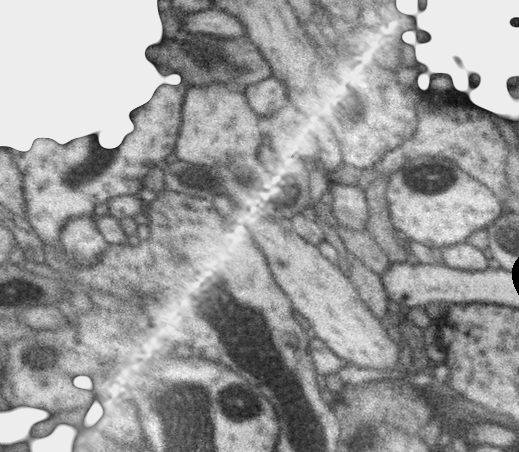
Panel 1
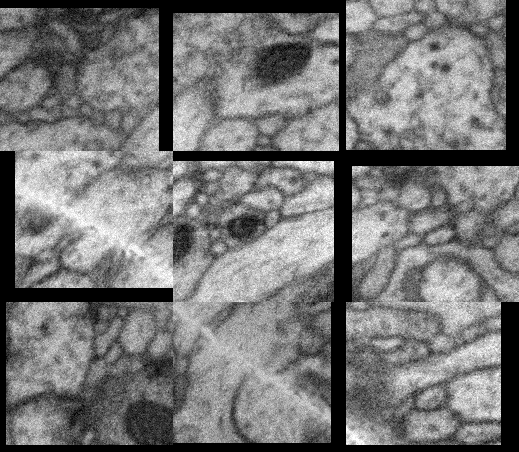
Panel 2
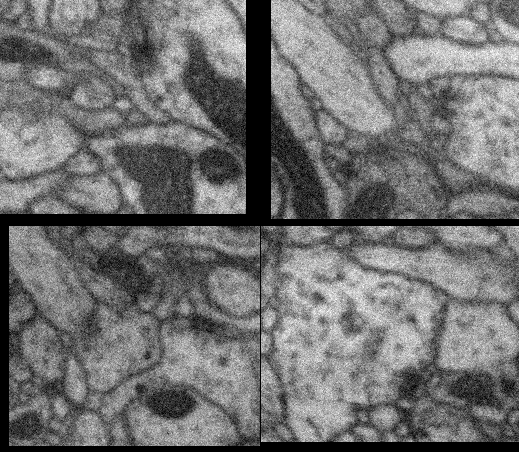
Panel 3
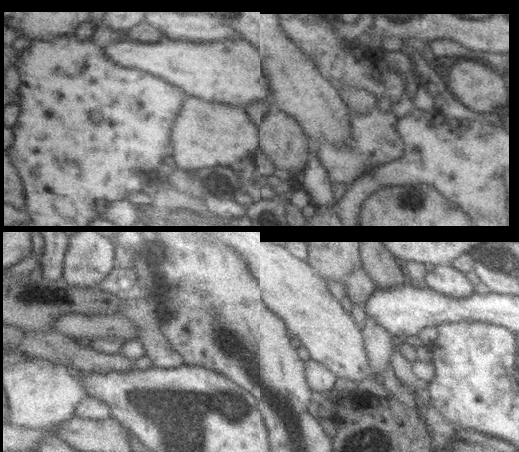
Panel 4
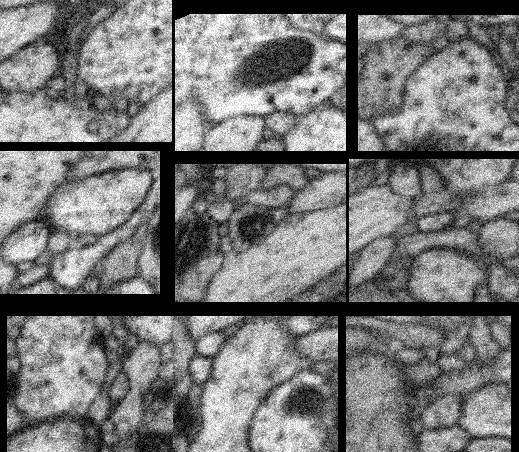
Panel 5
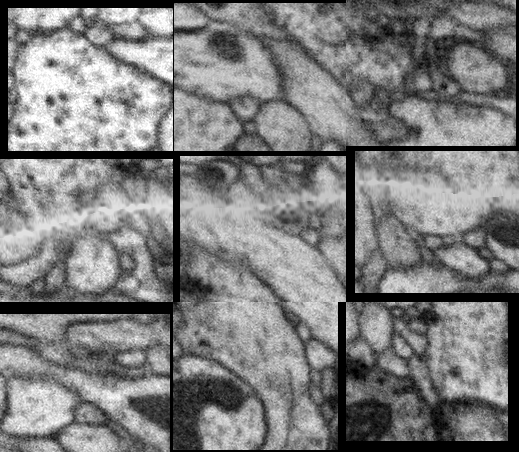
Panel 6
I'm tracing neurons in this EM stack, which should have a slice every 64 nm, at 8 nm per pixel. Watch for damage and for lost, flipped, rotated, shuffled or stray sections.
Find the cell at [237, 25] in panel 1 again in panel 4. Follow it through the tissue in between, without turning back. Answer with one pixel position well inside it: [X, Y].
[202, 27]

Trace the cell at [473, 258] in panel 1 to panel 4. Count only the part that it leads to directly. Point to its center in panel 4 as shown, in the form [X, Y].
[445, 280]

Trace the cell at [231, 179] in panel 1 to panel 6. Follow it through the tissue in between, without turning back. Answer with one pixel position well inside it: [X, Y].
[189, 127]

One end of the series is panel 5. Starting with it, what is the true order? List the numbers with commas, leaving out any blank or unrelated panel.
5, 2, 6, 4, 3, 1

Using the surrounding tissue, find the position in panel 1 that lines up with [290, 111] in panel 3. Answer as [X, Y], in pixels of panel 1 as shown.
[283, 339]

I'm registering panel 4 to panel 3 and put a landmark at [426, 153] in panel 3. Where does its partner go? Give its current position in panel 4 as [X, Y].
[415, 403]

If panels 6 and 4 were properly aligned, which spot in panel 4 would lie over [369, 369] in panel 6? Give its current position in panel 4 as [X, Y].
[371, 397]

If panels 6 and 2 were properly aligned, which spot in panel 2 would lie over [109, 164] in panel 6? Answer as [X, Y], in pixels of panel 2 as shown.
[411, 175]

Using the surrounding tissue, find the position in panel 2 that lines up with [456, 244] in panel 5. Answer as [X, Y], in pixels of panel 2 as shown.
[465, 256]

